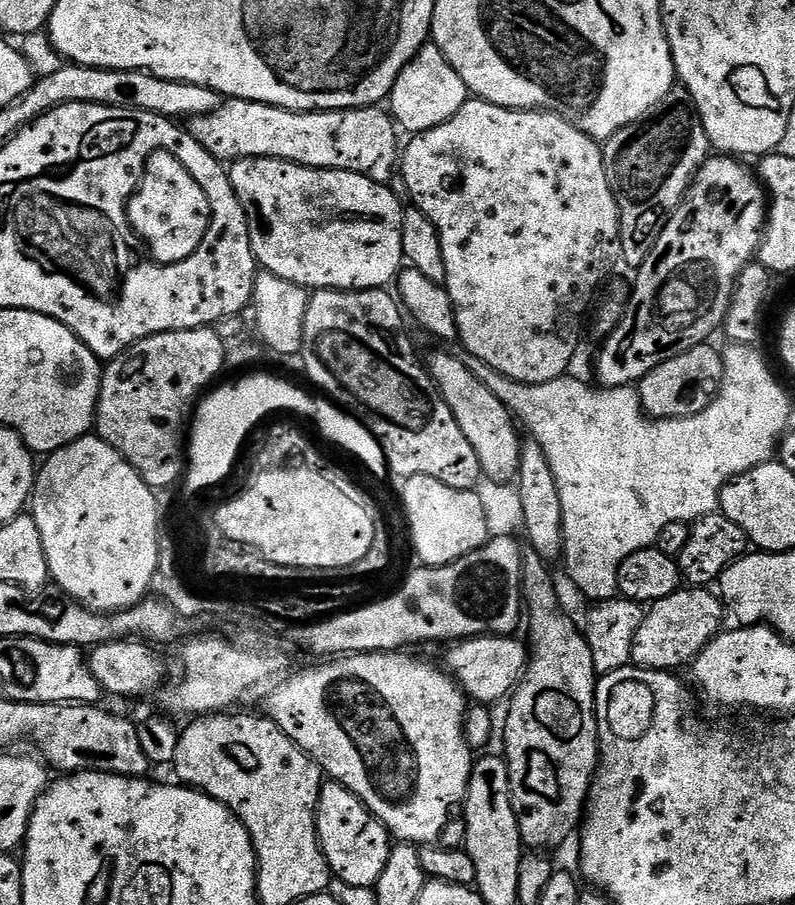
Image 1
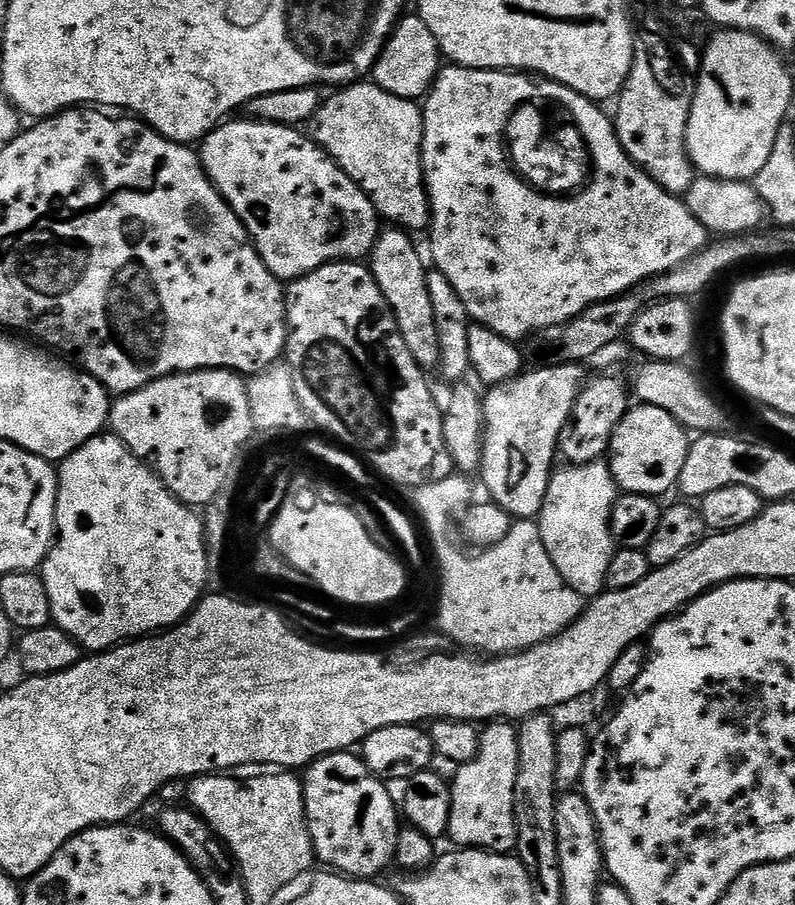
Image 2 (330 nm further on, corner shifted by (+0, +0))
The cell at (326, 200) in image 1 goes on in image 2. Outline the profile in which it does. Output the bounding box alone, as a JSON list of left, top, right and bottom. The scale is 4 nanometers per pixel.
[198,118,382,282]

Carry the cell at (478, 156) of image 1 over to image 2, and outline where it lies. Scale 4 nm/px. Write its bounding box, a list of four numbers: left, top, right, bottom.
[422,66,710,342]

